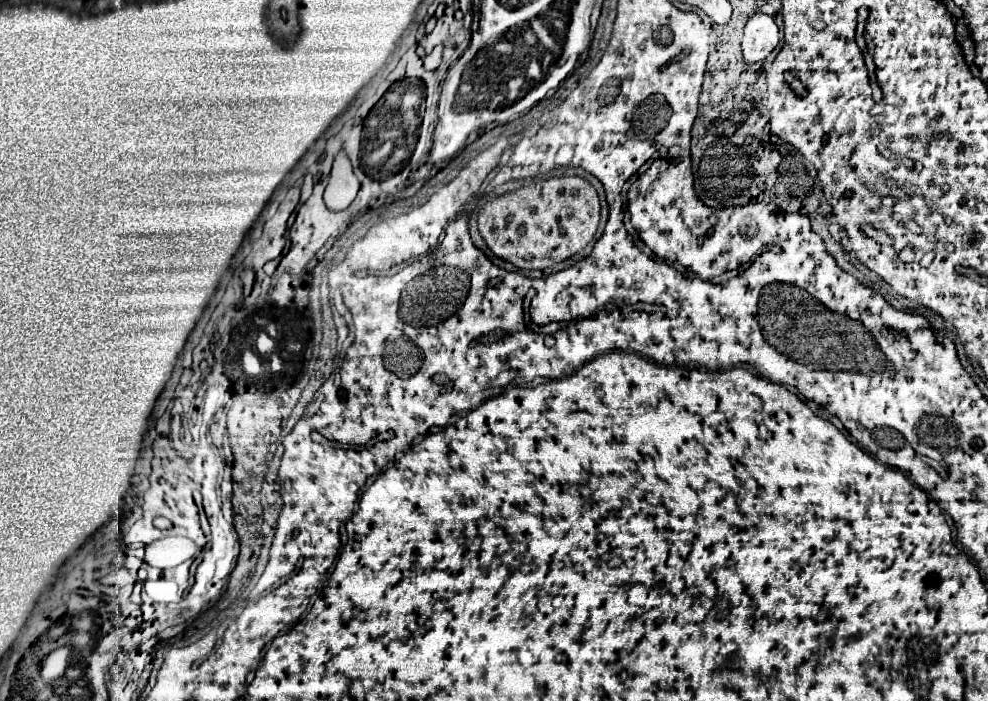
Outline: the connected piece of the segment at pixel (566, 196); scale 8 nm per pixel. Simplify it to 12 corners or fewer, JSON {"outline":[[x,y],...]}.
{"outline":[[579,176],[535,180],[477,214],[489,250],[525,270],[585,248],[599,224]]}

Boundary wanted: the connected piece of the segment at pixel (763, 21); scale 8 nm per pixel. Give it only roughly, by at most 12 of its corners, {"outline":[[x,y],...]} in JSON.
{"outline":[[757,12],[743,28],[743,60],[767,58],[779,42],[771,16]]}

